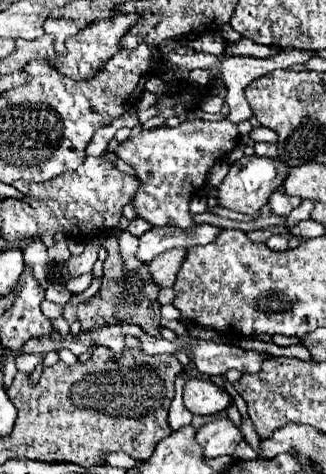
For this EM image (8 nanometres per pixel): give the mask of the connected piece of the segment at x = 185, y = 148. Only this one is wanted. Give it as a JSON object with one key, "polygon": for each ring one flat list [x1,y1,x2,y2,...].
{"polygon":[[190,120,176,128,162,126,142,130,140,134,120,142,114,154,130,164,140,180,140,188,134,198,138,216,150,220,154,226,182,226,186,230,186,226,194,226,188,210,190,196,204,186,210,166,236,146,238,126,230,120]]}

